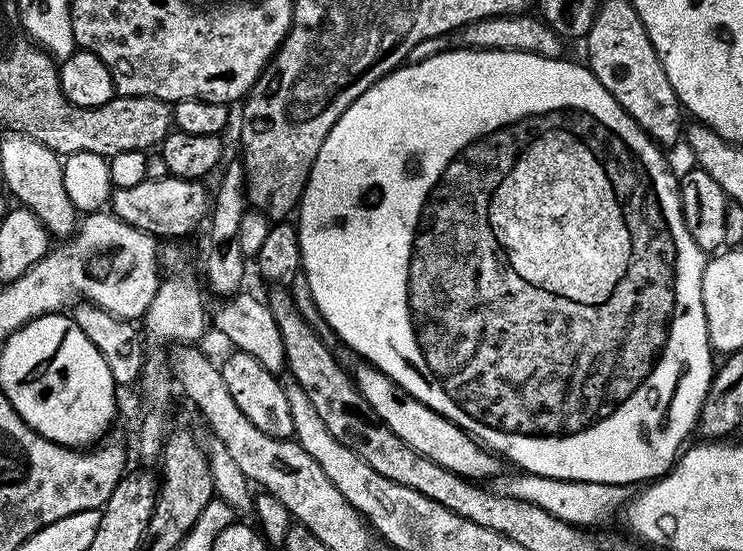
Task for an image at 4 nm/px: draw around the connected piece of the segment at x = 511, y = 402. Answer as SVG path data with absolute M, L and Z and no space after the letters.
M456 46L453 52L440 52L437 56L428 56L425 60L418 61L417 64L412 63L405 63L383 76L344 111L342 118L334 122L330 134L326 134L326 142L322 142L322 150L318 150L318 158L308 175L308 185L304 188L304 196L298 205L298 231L302 272L308 281L308 289L312 291L316 311L332 327L335 339L340 339L346 347L353 348L361 356L361 361L371 364L379 372L384 372L395 384L402 386L402 390L406 390L411 396L418 398L418 402L430 406L447 420L457 420L465 425L473 424L468 426L471 426L470 431L477 440L505 461L513 460L522 471L529 472L532 476L545 476L546 479L557 482L577 480L591 484L629 486L628 484L636 484L639 480L651 482L667 475L669 469L675 465L678 453L685 447L684 439L694 432L700 419L704 399L712 385L714 349L708 341L706 314L702 306L702 271L688 272L687 266L684 265L684 247L692 244L692 235L690 230L686 230L683 218L672 221L668 204L664 201L664 192L670 191L671 188L673 191L678 180L677 177L672 177L672 172L660 153L663 152L661 145L651 136L647 136L634 122L634 118L630 118L626 110L618 106L616 99L606 90L606 86L602 86L602 82L598 82L591 68L583 63L571 64L568 58L551 60L529 52L503 52L489 48Z

